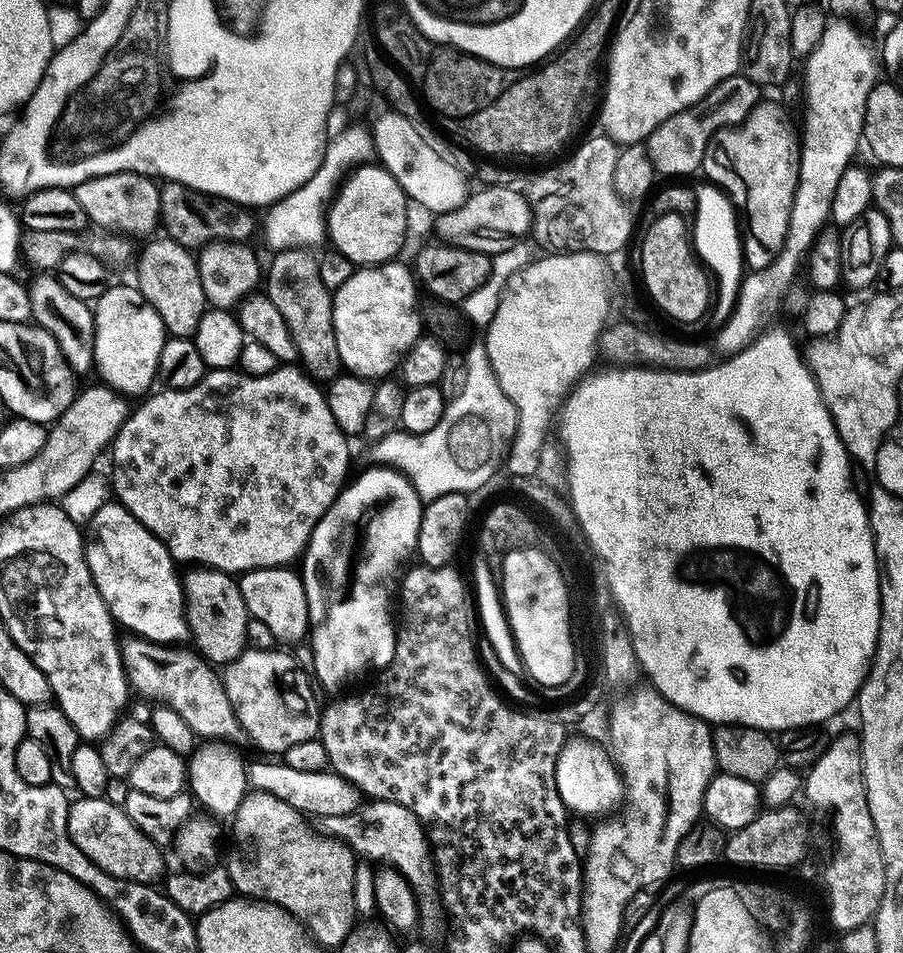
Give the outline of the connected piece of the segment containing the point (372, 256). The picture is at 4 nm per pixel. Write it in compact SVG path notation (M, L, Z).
M379 163L359 165L339 185L326 212L326 236L331 247L355 266L375 266L397 259L408 232L408 196Z

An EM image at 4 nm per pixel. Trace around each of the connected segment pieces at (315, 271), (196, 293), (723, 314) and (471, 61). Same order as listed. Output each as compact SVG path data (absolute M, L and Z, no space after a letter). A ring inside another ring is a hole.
M282 248L273 256L272 265L266 268L266 294L278 306L298 346L303 371L317 382L331 382L341 375L342 365L338 338L334 338L333 293L322 282L317 253L306 248Z
M167 238L147 241L140 254L140 262L136 266L135 287L158 310L158 318L162 318L165 333L172 338L192 338L198 330L198 322L202 322L202 314L209 307L206 294L202 290L202 278L196 265L197 257L189 249L178 242Z
M703 182L704 184L699 187L695 187L696 194L696 208L695 214L692 217L691 235L693 237L693 249L697 254L697 257L701 260L701 263L713 274L719 282L718 286L718 298L714 300L712 311L709 313L708 322L714 325L714 328L719 328L726 321L729 320L730 315L736 305L736 299L738 299L738 291L744 277L744 271L746 268L745 258L743 256L743 239L740 233L739 223L736 224L736 216L738 220L738 214L734 212L734 208L729 200L731 200L721 189L710 182Z
M444 46L439 50L441 52L433 54L432 61L424 72L422 100L429 109L432 107L444 116L463 118L490 106L490 102L494 102L494 98L498 98L502 90L514 86L514 82L522 74L519 68L499 68L494 62L478 58L461 48Z

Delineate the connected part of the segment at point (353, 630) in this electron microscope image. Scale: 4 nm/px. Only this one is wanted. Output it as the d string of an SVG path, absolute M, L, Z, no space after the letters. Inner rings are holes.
M371 467L356 481L353 479L345 483L330 510L326 510L326 514L312 531L302 556L302 575L308 603L310 641L312 640L311 671L314 673L315 683L319 687L321 684L328 692L338 691L343 684L358 679L363 672L368 672L371 668L384 668L394 658L397 629L394 612L392 616L394 593L398 588L402 569L409 563L407 560L411 556L413 559L420 533L418 497L414 486L392 467Z

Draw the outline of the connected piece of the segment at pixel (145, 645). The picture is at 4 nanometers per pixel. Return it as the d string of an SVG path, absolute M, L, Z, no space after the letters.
M139 638L123 641L122 655L129 685L135 691L137 688L142 695L149 696L152 702L159 701L161 705L173 708L197 737L205 736L208 742L247 745L248 735L234 714L223 679L217 673L215 676L212 673L215 671L199 655L191 651L188 653L183 648L154 644L151 640Z

